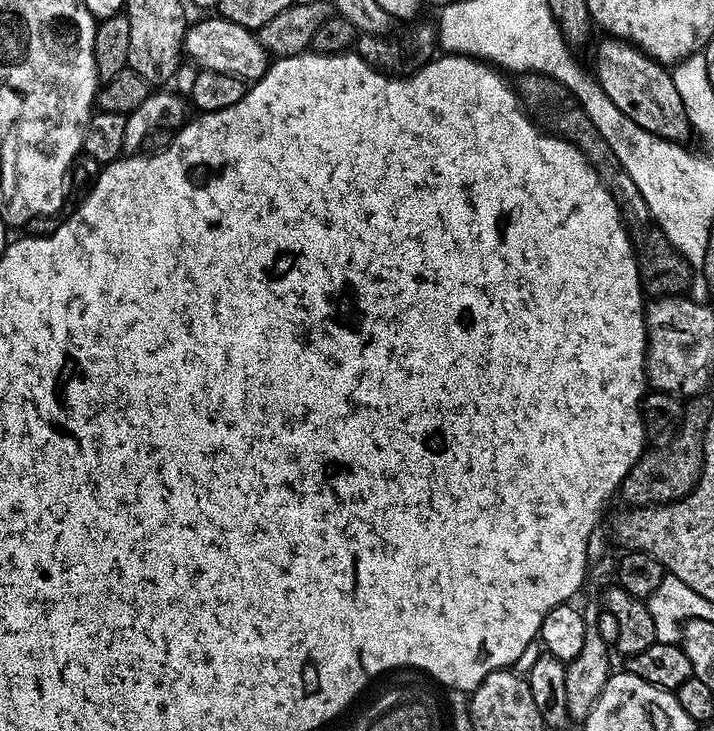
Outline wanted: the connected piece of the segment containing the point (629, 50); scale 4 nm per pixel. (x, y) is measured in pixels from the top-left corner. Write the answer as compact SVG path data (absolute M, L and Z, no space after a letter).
M604 38L604 41L597 46L594 78L599 82L606 98L610 98L610 102L614 102L614 106L618 106L618 110L622 110L622 114L626 114L626 118L638 122L638 126L642 126L642 130L650 130L655 136L677 142L683 141L684 135L689 135L688 115L684 109L682 98L678 98L678 90L672 81L671 71L659 60L652 59L645 52L641 52L639 48L629 44L627 40Z

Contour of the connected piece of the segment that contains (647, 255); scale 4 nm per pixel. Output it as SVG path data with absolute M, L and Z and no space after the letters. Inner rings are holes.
M530 72L519 77L518 95L533 120L543 131L555 134L569 140L594 166L594 170L602 178L602 182L610 189L616 204L620 207L620 217L628 227L628 237L632 240L632 247L636 250L636 260L640 263L640 283L645 293L653 297L677 296L687 293L694 283L693 265L666 238L666 234L656 225L656 220L650 214L650 206L646 206L646 198L634 186L634 178L626 174L622 162L610 150L610 142L598 134L594 122L586 114L584 105L575 100L567 88L561 86L557 80L548 76L539 76ZM653 292L653 293L652 293Z

